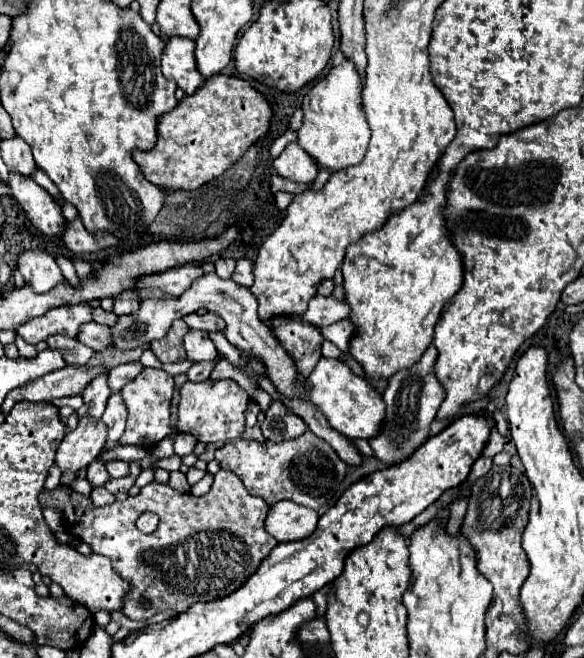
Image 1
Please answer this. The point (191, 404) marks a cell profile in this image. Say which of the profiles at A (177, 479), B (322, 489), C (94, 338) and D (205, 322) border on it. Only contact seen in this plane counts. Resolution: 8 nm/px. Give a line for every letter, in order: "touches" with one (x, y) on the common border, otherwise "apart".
A: apart
B: touches (229, 441)
C: apart
D: apart

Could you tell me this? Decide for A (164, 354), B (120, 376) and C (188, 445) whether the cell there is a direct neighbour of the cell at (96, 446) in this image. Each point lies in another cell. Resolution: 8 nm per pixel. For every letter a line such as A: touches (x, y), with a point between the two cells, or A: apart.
A: apart
B: apart
C: apart

